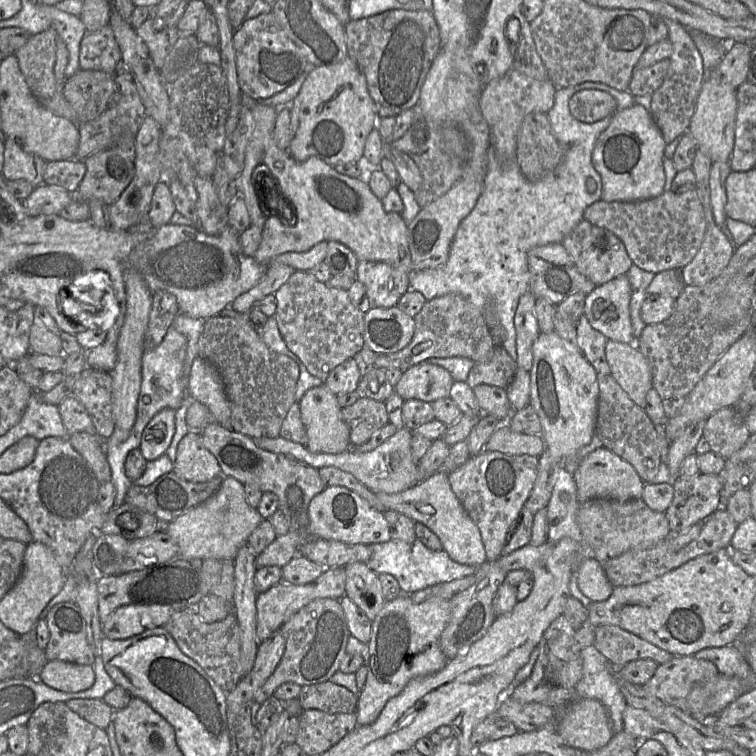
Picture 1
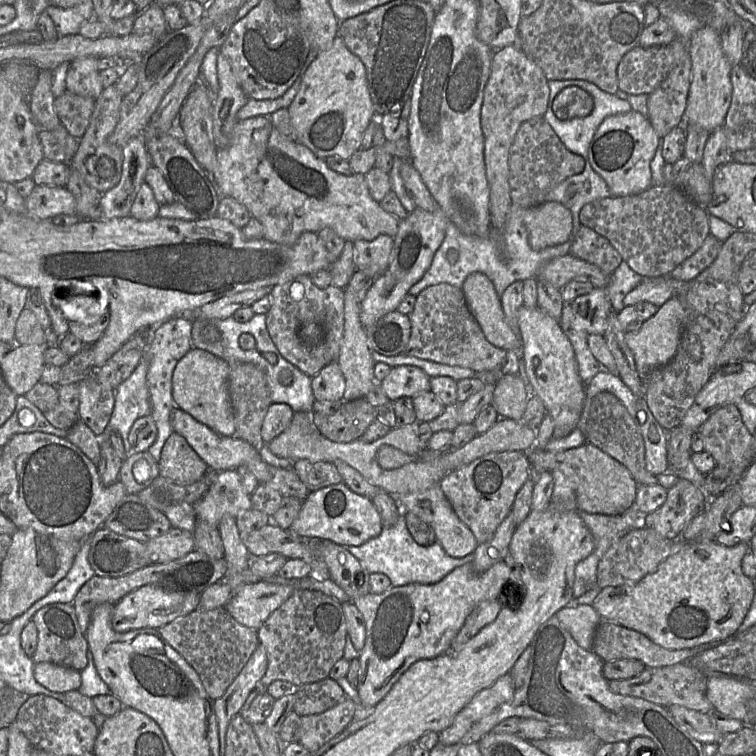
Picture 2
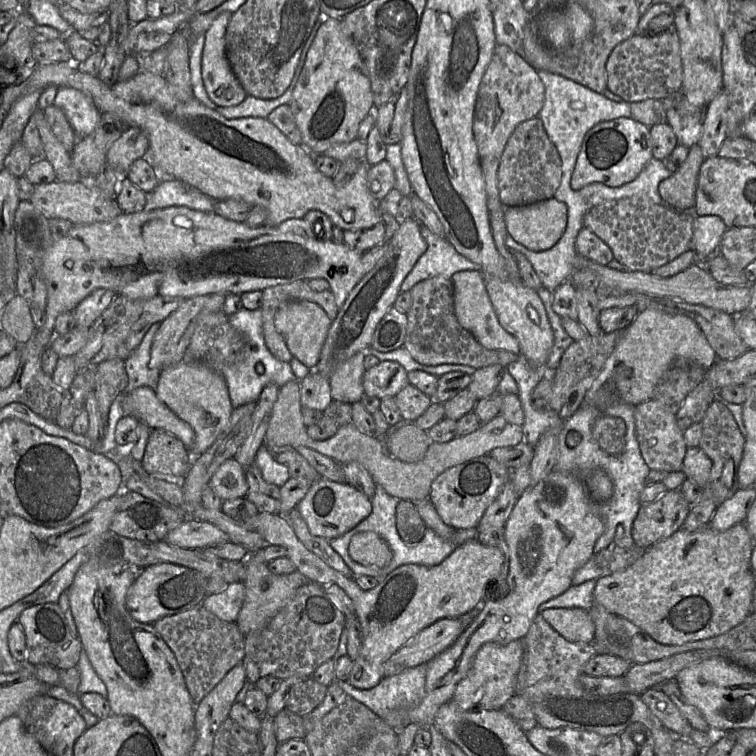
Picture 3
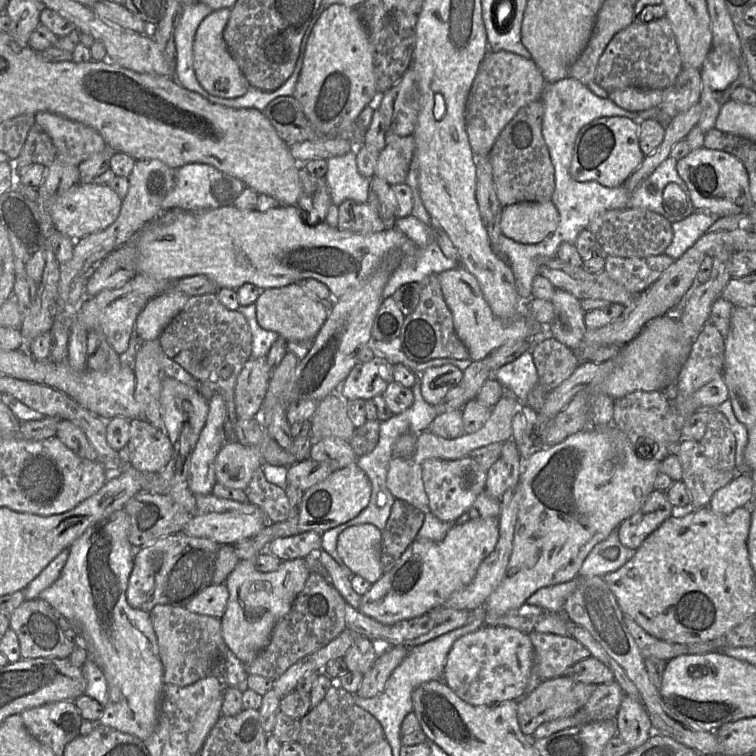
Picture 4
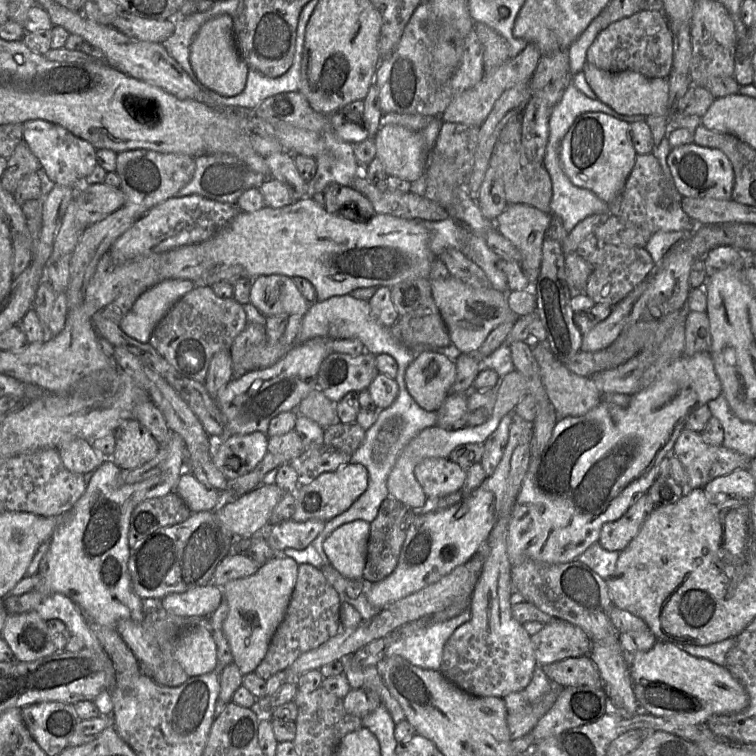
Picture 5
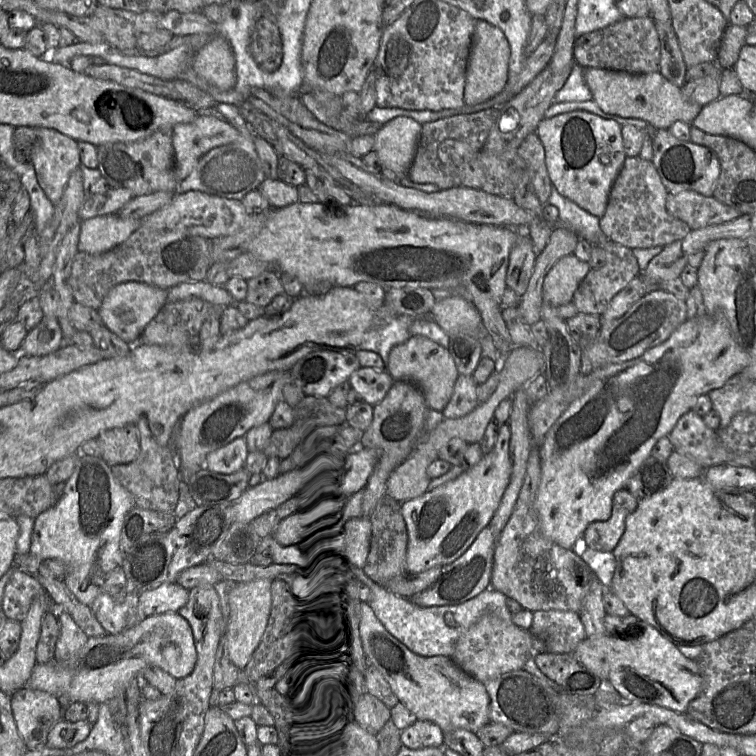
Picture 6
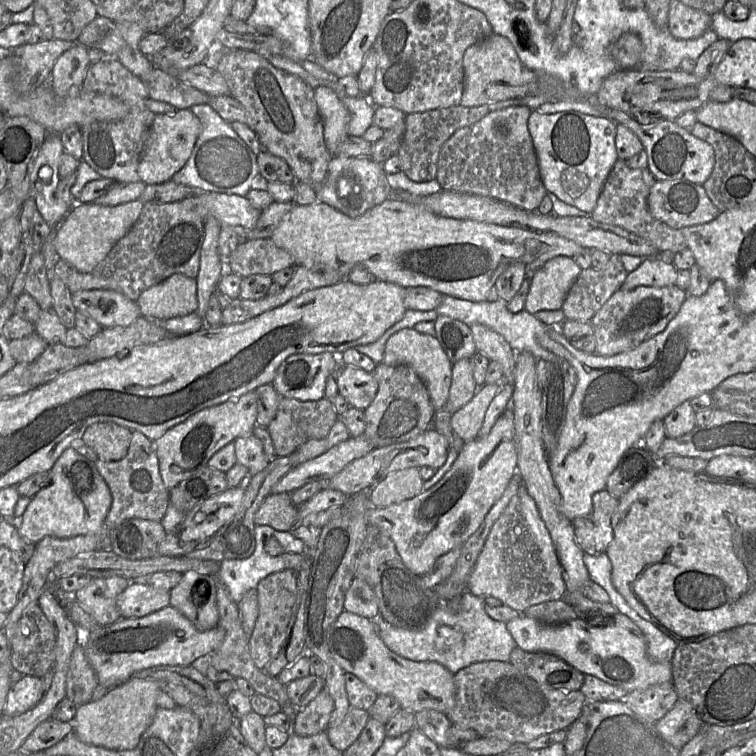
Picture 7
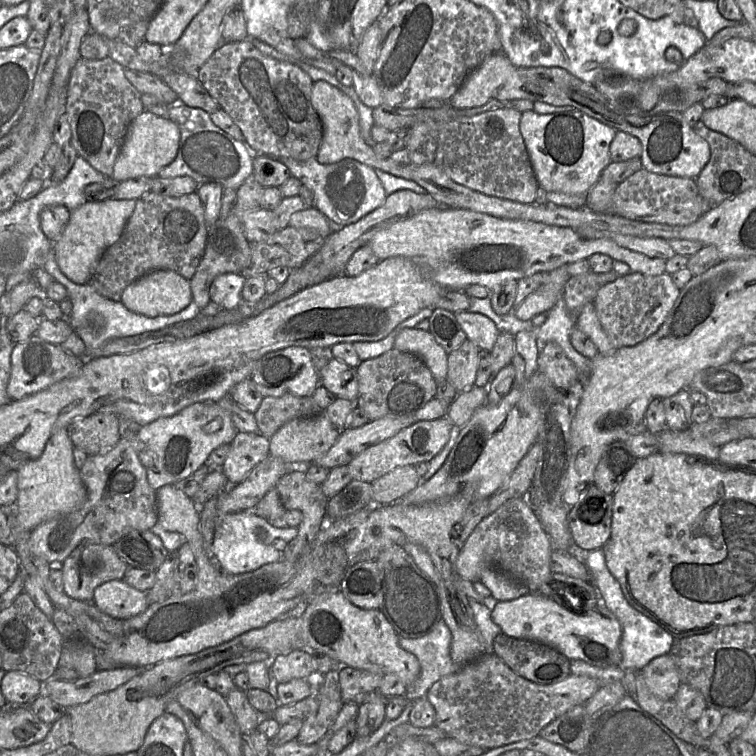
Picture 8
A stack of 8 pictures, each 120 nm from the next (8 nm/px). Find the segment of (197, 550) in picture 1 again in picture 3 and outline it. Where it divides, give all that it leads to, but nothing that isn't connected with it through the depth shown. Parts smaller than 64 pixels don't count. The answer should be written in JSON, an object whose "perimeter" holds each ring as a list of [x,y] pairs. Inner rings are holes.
{"perimeter":[[[235,458],[227,459],[214,473],[210,486],[222,501],[246,497],[248,483],[245,468]]]}

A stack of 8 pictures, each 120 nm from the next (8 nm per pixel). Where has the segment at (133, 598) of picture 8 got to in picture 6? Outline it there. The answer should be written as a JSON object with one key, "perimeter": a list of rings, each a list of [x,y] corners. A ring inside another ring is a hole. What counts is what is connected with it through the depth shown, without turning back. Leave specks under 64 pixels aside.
{"perimeter":[[[176,582],[164,583],[153,590],[139,593],[139,604],[146,616],[178,612],[188,599],[189,590]]]}

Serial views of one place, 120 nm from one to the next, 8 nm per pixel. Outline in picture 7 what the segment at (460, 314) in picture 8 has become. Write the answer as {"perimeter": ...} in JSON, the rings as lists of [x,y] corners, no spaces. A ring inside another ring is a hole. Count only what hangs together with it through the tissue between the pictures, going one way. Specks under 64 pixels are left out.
{"perimeter":[[[474,323],[469,326],[477,352],[490,361],[498,362],[503,371],[504,381],[514,386],[516,352],[511,349],[503,336],[486,326]]]}

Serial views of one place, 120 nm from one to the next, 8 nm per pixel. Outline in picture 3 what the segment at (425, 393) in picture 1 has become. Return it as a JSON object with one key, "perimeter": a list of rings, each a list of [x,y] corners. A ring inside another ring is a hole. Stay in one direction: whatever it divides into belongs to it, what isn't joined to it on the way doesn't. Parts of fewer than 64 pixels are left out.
{"perimeter":[[[381,361],[367,369],[363,375],[363,388],[366,396],[379,399],[394,397],[409,385],[408,371],[398,362]]]}

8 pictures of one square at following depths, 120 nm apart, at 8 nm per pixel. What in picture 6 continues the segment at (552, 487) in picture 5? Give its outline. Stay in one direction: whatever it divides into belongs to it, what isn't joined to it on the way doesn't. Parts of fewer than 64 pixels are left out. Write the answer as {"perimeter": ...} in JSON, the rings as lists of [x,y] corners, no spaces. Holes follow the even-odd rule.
{"perimeter":[[[705,314],[699,319],[685,320],[666,341],[648,349],[641,356],[624,363],[597,368],[588,373],[589,384],[587,388],[552,425],[540,445],[541,477],[533,504],[540,532],[547,539],[564,549],[578,548],[589,524],[609,519],[614,494],[626,488],[628,480],[639,471],[644,462],[651,456],[652,449],[657,441],[662,437],[668,437],[679,418],[693,408],[699,396],[724,386],[733,377],[738,377],[748,364],[748,354],[737,344],[727,325],[720,318]]]}

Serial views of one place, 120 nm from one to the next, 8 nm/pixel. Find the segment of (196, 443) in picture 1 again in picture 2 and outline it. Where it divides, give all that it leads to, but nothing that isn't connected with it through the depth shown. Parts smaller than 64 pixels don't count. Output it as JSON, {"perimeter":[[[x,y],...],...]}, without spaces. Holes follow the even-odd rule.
{"perimeter":[[[173,432],[164,443],[158,467],[161,477],[181,484],[202,480],[211,471],[187,440],[176,432]]]}

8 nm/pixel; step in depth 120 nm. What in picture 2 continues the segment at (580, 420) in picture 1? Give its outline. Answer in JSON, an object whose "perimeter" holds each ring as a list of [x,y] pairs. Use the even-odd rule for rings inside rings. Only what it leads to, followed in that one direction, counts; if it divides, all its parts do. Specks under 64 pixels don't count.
{"perimeter":[[[539,307],[520,308],[518,331],[531,394],[542,400],[554,421],[553,439],[566,437],[577,428],[586,399],[586,384],[579,375],[573,346],[559,322]]]}

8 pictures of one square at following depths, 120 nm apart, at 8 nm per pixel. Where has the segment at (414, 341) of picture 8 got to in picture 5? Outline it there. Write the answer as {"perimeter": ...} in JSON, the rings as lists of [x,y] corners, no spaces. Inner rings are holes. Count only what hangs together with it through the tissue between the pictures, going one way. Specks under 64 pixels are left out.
{"perimeter":[[[433,349],[416,351],[405,372],[408,392],[426,411],[438,411],[455,379],[455,363]]]}

